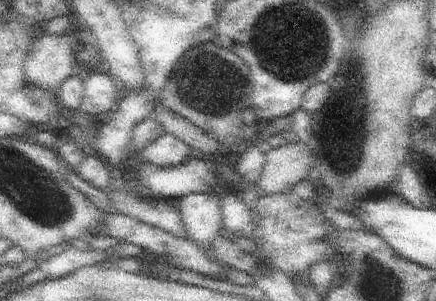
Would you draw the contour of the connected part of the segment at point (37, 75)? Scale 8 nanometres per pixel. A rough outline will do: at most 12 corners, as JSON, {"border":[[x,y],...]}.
{"border":[[80,24],[40,35],[24,61],[30,85],[57,94],[81,71]]}

